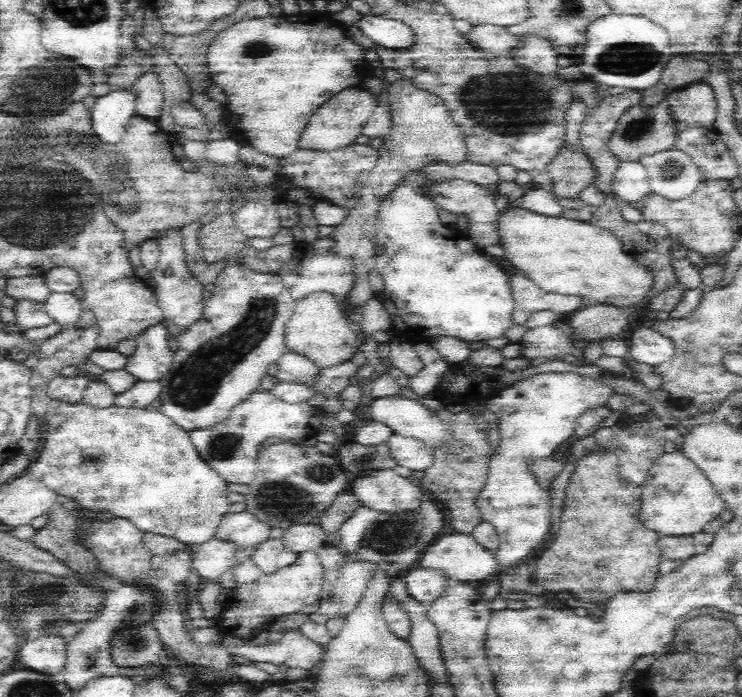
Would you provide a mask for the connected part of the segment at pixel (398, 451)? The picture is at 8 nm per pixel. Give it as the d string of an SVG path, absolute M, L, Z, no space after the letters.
M393 432L386 445L388 445L390 457L396 461L398 466L404 466L404 468L409 468L412 471L424 471L432 466L432 447L419 438Z

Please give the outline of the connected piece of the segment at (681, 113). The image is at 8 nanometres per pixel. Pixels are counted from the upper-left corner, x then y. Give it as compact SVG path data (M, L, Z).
M704 81L674 91L665 103L674 127L679 130L696 126L713 128L717 100L713 88Z

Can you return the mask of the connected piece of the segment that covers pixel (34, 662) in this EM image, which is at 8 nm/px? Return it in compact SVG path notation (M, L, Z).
M34 635L24 638L18 650L18 658L20 664L30 671L58 674L65 665L66 648L67 644L58 637Z

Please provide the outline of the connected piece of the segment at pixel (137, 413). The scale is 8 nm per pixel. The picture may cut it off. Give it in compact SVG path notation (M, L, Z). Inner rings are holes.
M51 397L50 400L48 400L48 410L45 414L45 418L46 424L48 424L48 430L43 437L45 438L44 448L42 448L38 458L27 469L27 474L33 479L42 481L57 495L75 496L85 508L95 511L110 512L110 514L116 518L125 518L129 522L132 522L134 527L138 528L138 530L143 533L167 536L178 542L184 542L184 544L191 547L204 544L204 542L208 542L208 540L214 538L214 534L223 520L223 516L228 514L228 506L230 506L230 501L228 501L228 483L224 482L224 480L220 478L220 475L216 474L216 471L211 467L211 464L208 464L207 461L199 455L197 448L191 441L191 431L180 428L180 425L174 424L174 421L169 416L166 416L161 410L153 408L126 408L112 405L108 408L100 409L88 406L83 400L68 402L67 400L58 400L57 398Z

